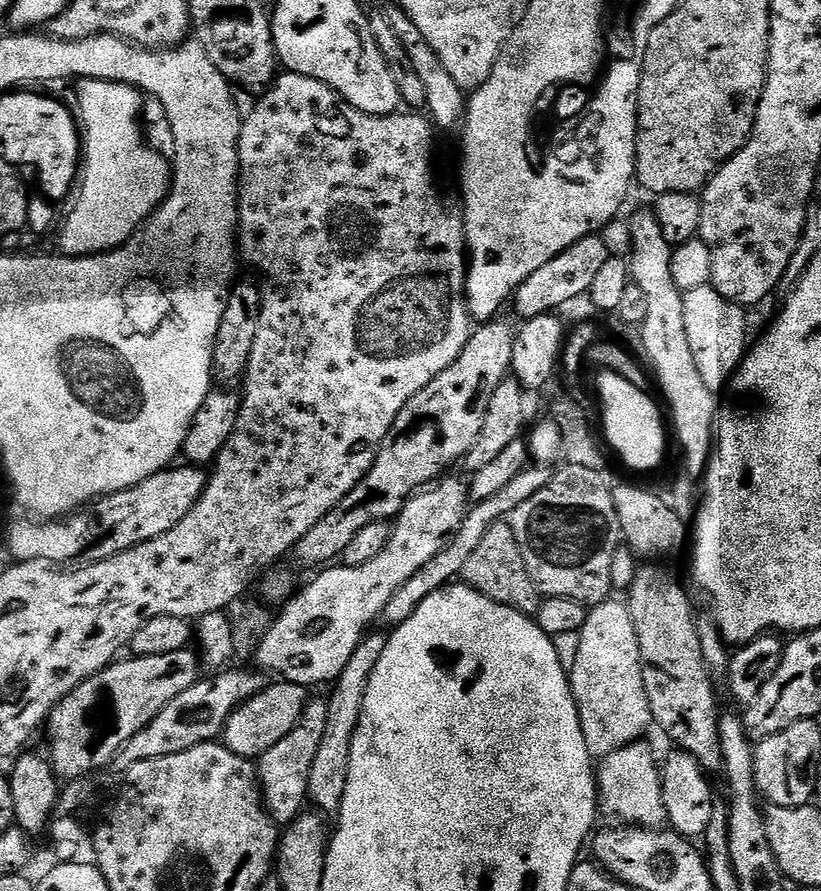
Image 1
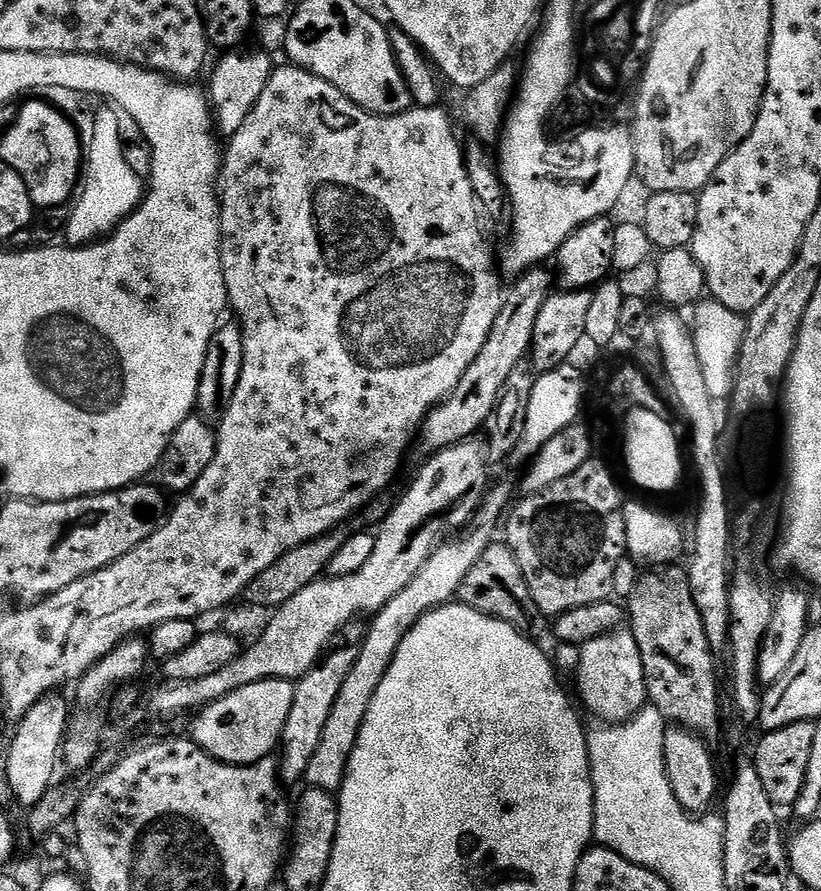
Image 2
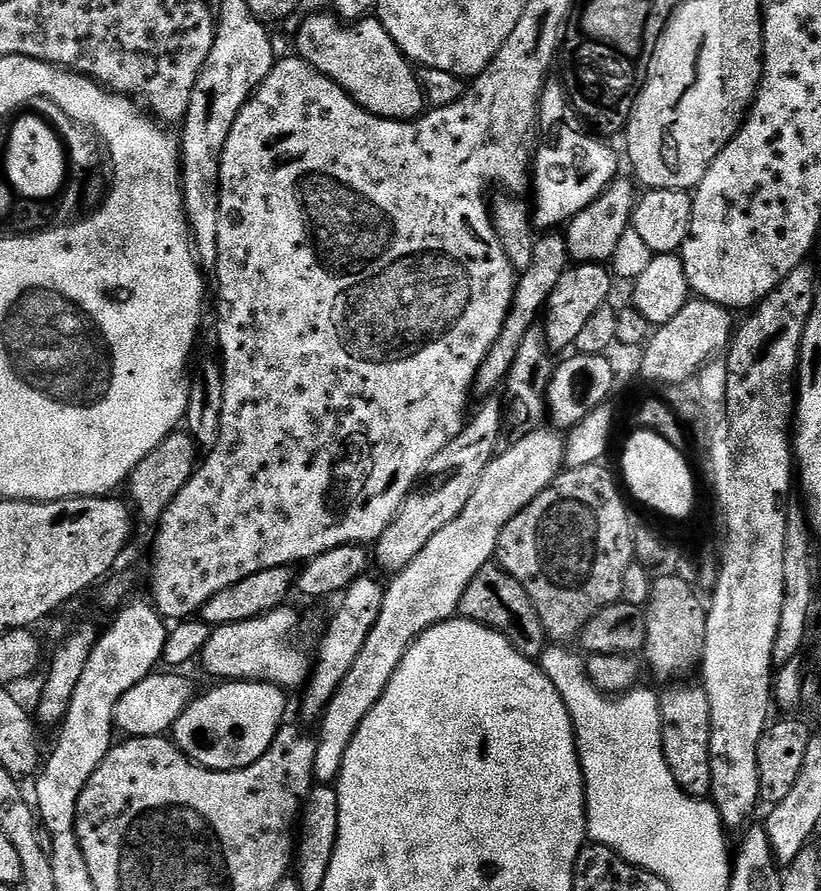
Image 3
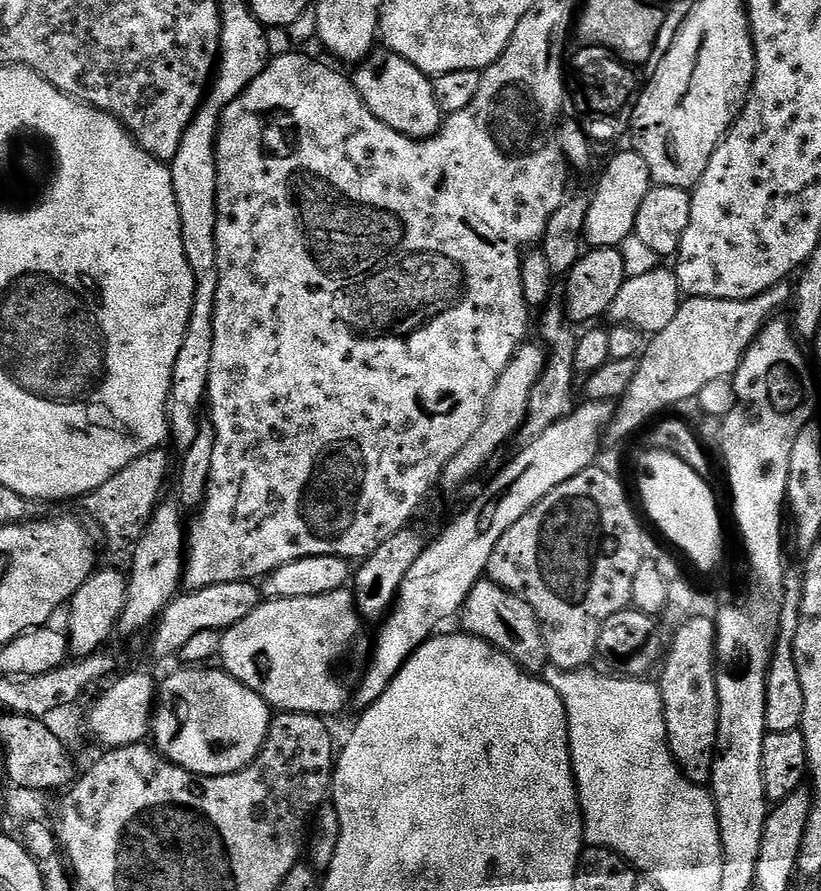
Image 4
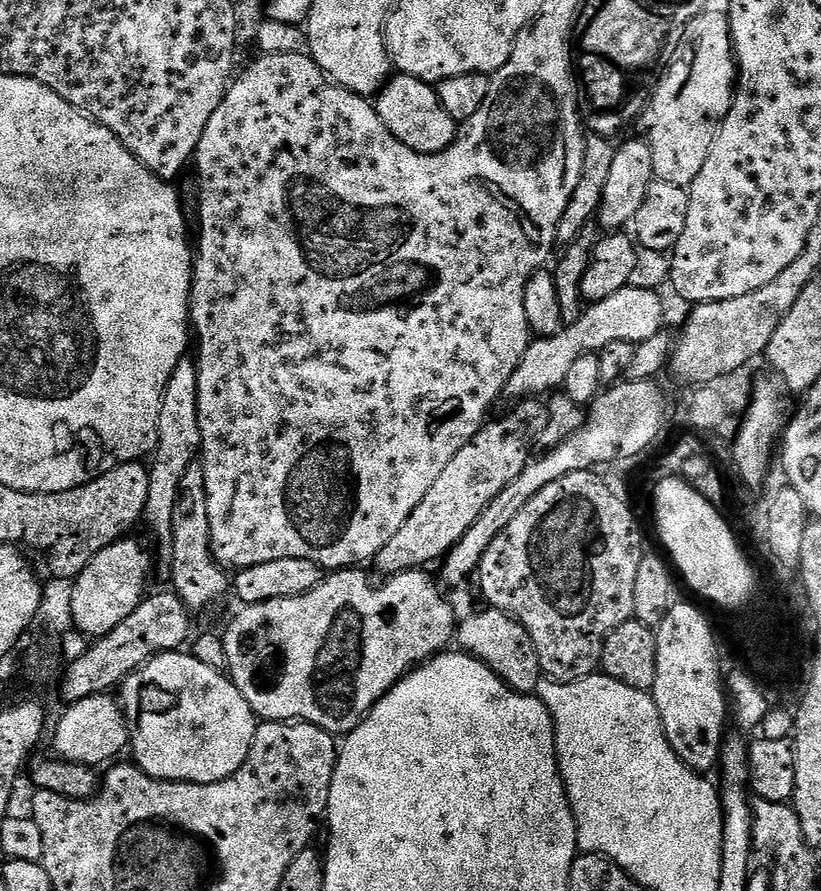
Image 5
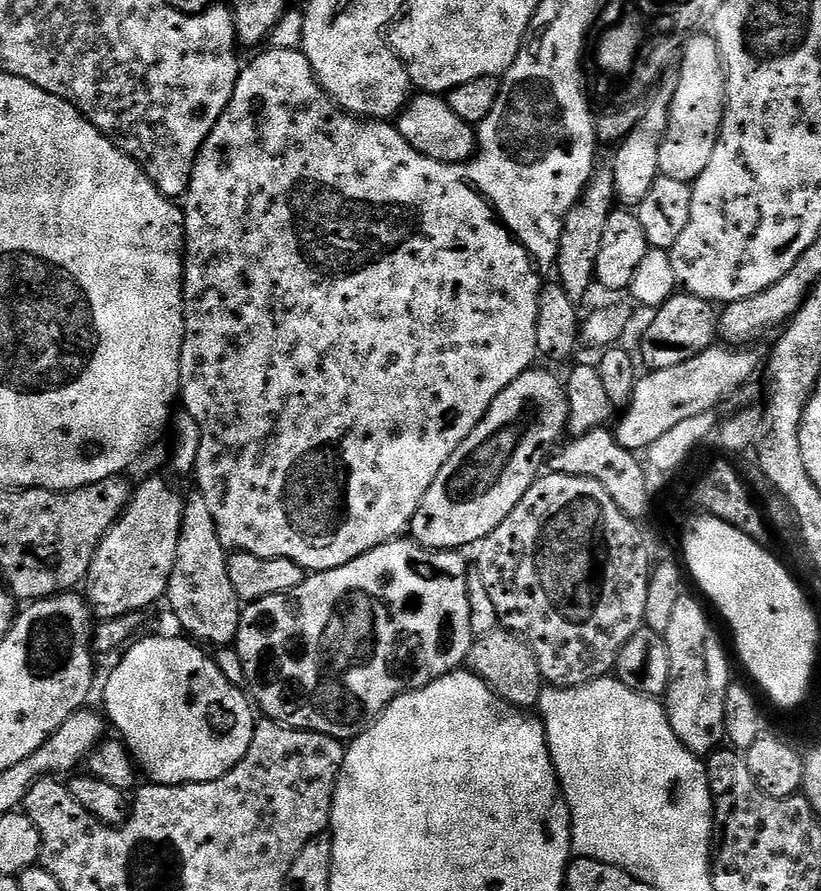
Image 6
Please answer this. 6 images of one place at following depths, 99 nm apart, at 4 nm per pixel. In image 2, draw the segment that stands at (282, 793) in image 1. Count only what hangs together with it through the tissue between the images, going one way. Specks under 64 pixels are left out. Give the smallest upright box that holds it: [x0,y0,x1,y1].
[278,626,361,786]

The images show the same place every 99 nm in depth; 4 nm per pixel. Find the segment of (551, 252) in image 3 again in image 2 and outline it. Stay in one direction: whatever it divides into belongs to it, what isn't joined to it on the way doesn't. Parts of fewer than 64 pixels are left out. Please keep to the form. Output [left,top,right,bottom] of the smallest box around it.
[418,266,554,454]

